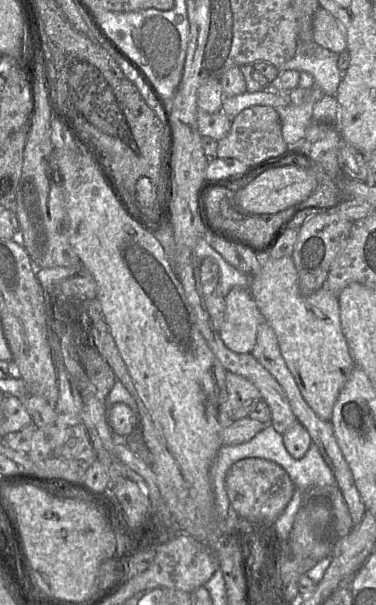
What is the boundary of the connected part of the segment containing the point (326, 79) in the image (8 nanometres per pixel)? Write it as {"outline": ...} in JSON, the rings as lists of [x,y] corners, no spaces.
{"outline":[[[313,39],[309,42],[299,42],[294,58],[278,70],[279,74],[285,70],[308,72],[323,93],[334,97],[341,81],[337,58],[338,54],[318,45]]]}

